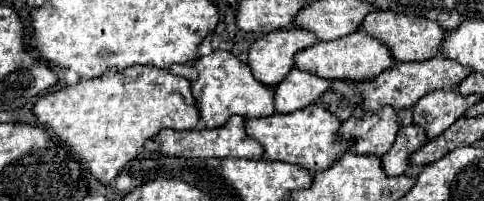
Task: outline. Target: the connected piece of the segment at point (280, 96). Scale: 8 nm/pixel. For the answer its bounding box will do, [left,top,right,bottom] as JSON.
[275,68,331,114]

